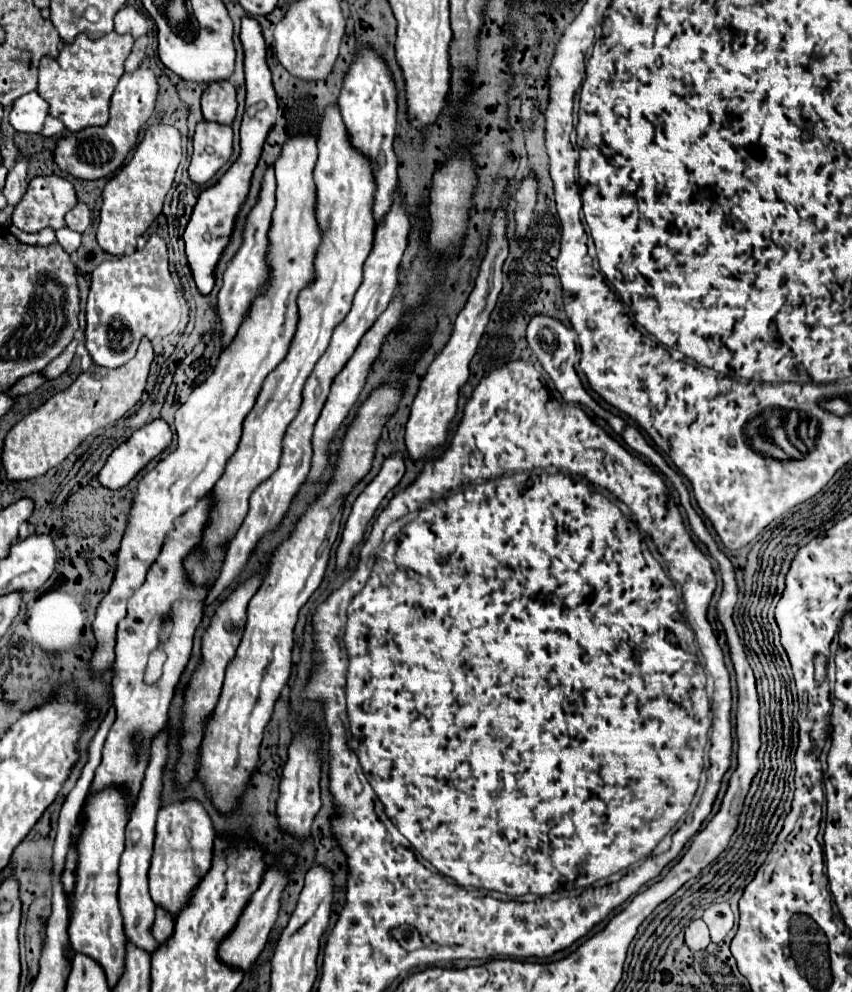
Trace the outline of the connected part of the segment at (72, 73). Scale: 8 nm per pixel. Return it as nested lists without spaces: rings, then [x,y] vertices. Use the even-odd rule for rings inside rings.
[[[80,33],[74,43],[68,43],[60,49],[58,57],[40,59],[40,77],[38,89],[50,105],[50,115],[60,117],[66,129],[80,131],[92,125],[106,125],[110,97],[124,73],[124,61],[132,49],[132,35],[108,33],[98,39],[88,39]]]

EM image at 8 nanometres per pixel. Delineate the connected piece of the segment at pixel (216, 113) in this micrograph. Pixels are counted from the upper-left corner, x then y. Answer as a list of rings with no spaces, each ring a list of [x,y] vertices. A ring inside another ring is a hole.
[[[230,81],[208,85],[208,89],[202,95],[202,113],[206,121],[220,123],[220,125],[232,125],[236,117],[236,109],[238,109],[236,89]]]

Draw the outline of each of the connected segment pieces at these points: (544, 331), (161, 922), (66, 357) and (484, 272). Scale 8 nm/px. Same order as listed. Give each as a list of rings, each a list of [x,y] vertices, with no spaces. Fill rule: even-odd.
[[[536,315],[532,317],[530,325],[528,325],[528,343],[530,343],[530,349],[534,351],[534,355],[538,357],[538,361],[542,363],[544,371],[552,377],[556,389],[560,391],[562,399],[566,403],[580,403],[580,405],[586,405],[590,407],[598,417],[602,415],[612,415],[608,413],[606,409],[602,409],[582,387],[576,371],[574,371],[574,361],[576,361],[576,339],[574,339],[574,333],[570,329],[566,329],[558,319],[552,319],[552,317],[546,317],[546,315]]]
[[[156,907],[156,919],[150,927],[150,935],[156,939],[158,945],[164,945],[174,933],[174,919],[172,919],[172,913],[168,913],[166,909],[160,909]]]
[[[76,339],[64,349],[64,353],[62,353],[56,361],[52,361],[52,363],[42,371],[44,377],[46,377],[46,379],[56,379],[60,373],[64,373],[64,371],[68,369],[68,365],[70,365],[72,357],[74,357],[74,351],[76,351]]]
[[[498,209],[494,223],[492,223],[492,239],[488,243],[488,253],[480,265],[480,273],[476,277],[476,285],[468,297],[466,307],[460,311],[454,331],[442,353],[432,361],[426,377],[420,383],[420,391],[412,403],[410,419],[406,423],[406,449],[412,461],[418,461],[426,455],[430,455],[434,449],[444,445],[448,437],[448,429],[456,417],[458,411],[458,391],[470,377],[470,361],[478,349],[480,337],[488,325],[490,313],[496,305],[496,299],[502,291],[502,265],[508,257],[508,241],[506,241],[506,211]]]

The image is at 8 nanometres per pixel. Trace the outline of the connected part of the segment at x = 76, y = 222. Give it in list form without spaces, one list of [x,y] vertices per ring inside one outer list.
[[[78,203],[72,211],[66,213],[66,225],[70,229],[74,229],[74,231],[84,233],[86,227],[90,225],[90,217],[92,217],[92,213],[90,213],[88,205],[86,203]]]

